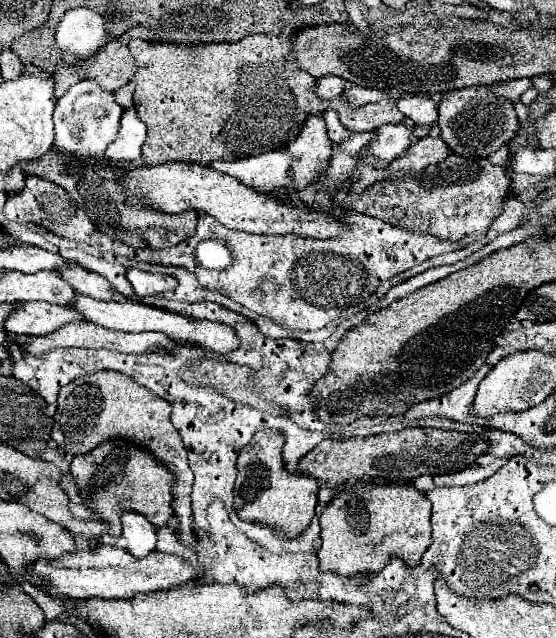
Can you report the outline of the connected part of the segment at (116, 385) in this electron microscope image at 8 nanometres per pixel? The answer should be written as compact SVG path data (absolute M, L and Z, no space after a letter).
M103 370L93 376L77 378L59 390L59 404L53 416L51 440L57 444L57 448L63 450L63 454L71 454L71 456L89 454L89 450L99 446L103 440L111 440L111 438L135 440L139 448L153 454L157 462L167 466L167 470L171 470L171 474L175 476L171 488L173 516L177 520L181 542L185 546L193 546L195 524L191 518L191 496L189 496L193 486L193 472L187 464L187 450L183 446L183 440L173 428L169 416L171 416L171 406L167 406L163 398L159 398L151 390L145 390L125 374Z

